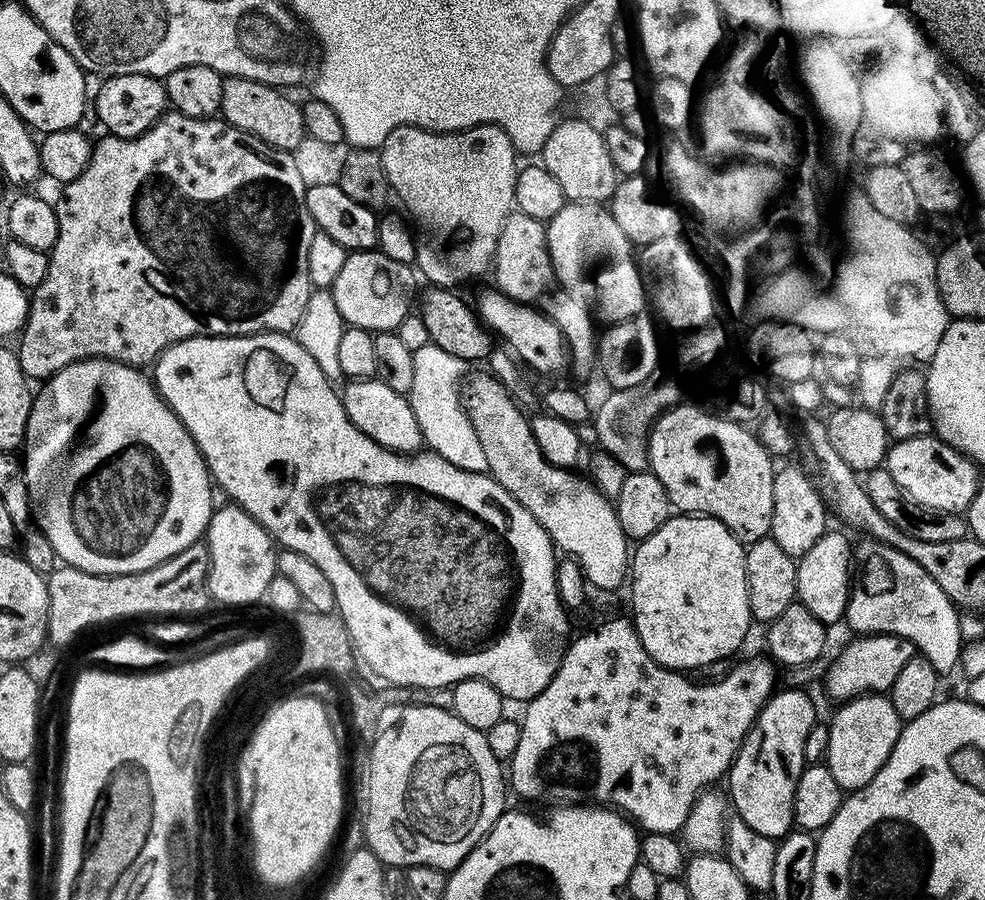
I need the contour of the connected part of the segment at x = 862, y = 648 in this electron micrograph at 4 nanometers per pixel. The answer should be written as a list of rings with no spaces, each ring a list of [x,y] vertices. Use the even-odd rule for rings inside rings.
[[[860,634],[852,640],[832,660],[828,673],[824,676],[824,688],[836,699],[836,702],[855,700],[865,694],[884,694],[894,686],[902,666],[917,655],[917,650],[909,640],[900,636],[883,634]]]

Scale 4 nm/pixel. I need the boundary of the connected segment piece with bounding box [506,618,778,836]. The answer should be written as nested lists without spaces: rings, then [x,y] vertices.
[[[631,619],[608,620],[589,632],[584,632],[576,641],[569,643],[564,649],[564,657],[554,674],[554,678],[533,700],[527,701],[528,708],[520,720],[522,739],[518,741],[518,750],[514,750],[512,759],[506,768],[506,776],[510,781],[510,788],[517,792],[524,800],[533,800],[536,804],[548,804],[547,806],[567,806],[569,804],[582,804],[591,802],[596,806],[611,806],[615,811],[625,815],[637,829],[645,833],[666,834],[672,836],[683,829],[687,816],[694,806],[698,793],[707,789],[716,779],[723,777],[732,767],[734,758],[744,741],[744,735],[750,730],[750,726],[756,721],[756,716],[762,710],[762,706],[770,699],[772,693],[777,691],[776,684],[777,665],[771,659],[744,660],[736,664],[721,680],[713,684],[695,684],[687,680],[683,671],[675,668],[667,668],[654,658],[642,646],[636,629],[632,627]]]

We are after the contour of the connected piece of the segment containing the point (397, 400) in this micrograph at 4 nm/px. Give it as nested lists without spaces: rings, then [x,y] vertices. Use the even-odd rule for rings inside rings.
[[[379,378],[370,380],[348,380],[342,388],[342,399],[348,420],[362,430],[376,444],[381,444],[389,452],[412,454],[421,447],[422,439],[414,412],[403,392],[390,390]]]

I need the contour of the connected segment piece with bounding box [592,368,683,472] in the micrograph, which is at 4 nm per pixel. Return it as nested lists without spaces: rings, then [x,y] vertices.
[[[659,368],[641,385],[627,390],[614,390],[603,407],[594,413],[592,423],[600,442],[599,447],[615,458],[628,472],[643,472],[648,468],[648,435],[653,422],[668,408],[682,399],[679,380]]]

